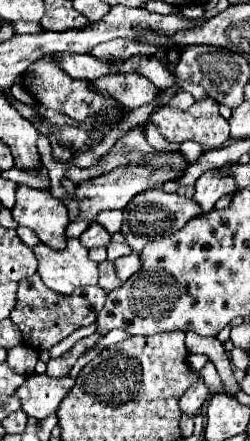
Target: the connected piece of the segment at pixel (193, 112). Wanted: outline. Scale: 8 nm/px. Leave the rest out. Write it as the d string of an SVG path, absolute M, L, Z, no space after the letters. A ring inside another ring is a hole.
M204 98L198 100L192 108L188 110L178 110L178 108L170 108L170 106L162 106L158 112L150 114L146 124L154 124L160 134L164 136L166 142L176 142L182 144L184 140L194 140L198 144L202 144L204 148L222 148L224 142L230 140L230 130L228 130L228 120L224 120L218 112L218 102L214 102L212 98Z

